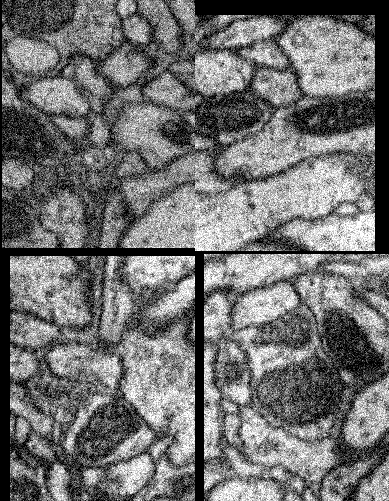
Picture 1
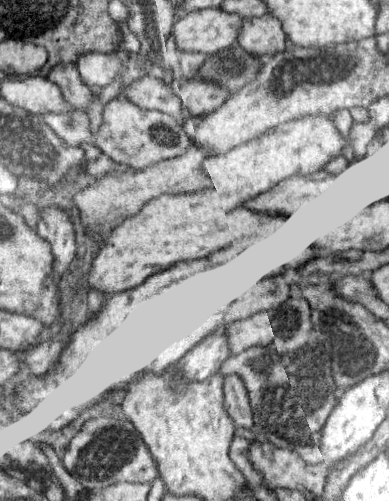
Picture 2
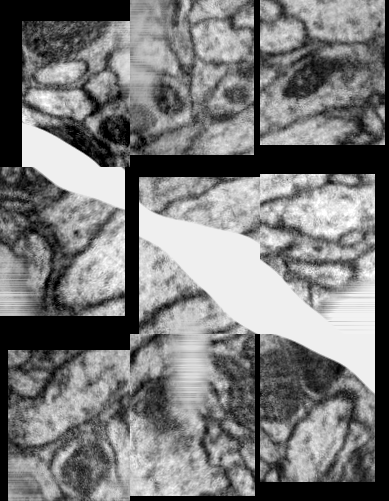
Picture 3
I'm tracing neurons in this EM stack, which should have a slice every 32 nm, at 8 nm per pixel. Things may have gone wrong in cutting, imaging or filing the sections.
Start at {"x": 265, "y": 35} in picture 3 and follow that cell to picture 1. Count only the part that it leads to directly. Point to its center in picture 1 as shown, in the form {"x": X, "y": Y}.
{"x": 277, "y": 87}

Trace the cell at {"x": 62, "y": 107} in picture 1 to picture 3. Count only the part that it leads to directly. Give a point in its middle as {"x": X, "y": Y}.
{"x": 61, "y": 104}

